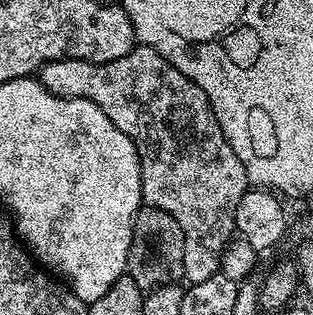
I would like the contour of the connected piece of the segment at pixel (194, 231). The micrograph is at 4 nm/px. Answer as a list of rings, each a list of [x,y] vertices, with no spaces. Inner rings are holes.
[[[143,45],[133,47],[132,52],[126,57],[118,57],[118,61],[91,63],[85,59],[55,59],[40,68],[38,78],[41,85],[55,95],[62,95],[65,99],[88,99],[94,105],[98,105],[102,109],[102,113],[106,113],[106,117],[110,117],[110,121],[114,121],[114,125],[118,125],[118,129],[122,129],[122,133],[126,133],[131,137],[136,146],[138,157],[140,158],[140,176],[142,177],[141,200],[143,200],[147,206],[157,207],[166,213],[170,213],[178,221],[178,225],[182,225],[182,233],[186,237],[184,279],[187,280],[189,284],[194,284],[201,283],[217,275],[221,270],[224,251],[237,234],[236,210],[238,209],[238,201],[242,201],[242,197],[245,191],[249,190],[250,184],[246,169],[242,165],[242,161],[238,159],[238,153],[234,153],[230,141],[228,141],[222,133],[222,129],[216,120],[216,114],[212,112],[212,106],[203,89],[194,81],[190,81],[190,77],[186,77],[181,71],[174,69],[174,65],[170,65],[170,61],[166,61],[161,57],[153,47]]]

